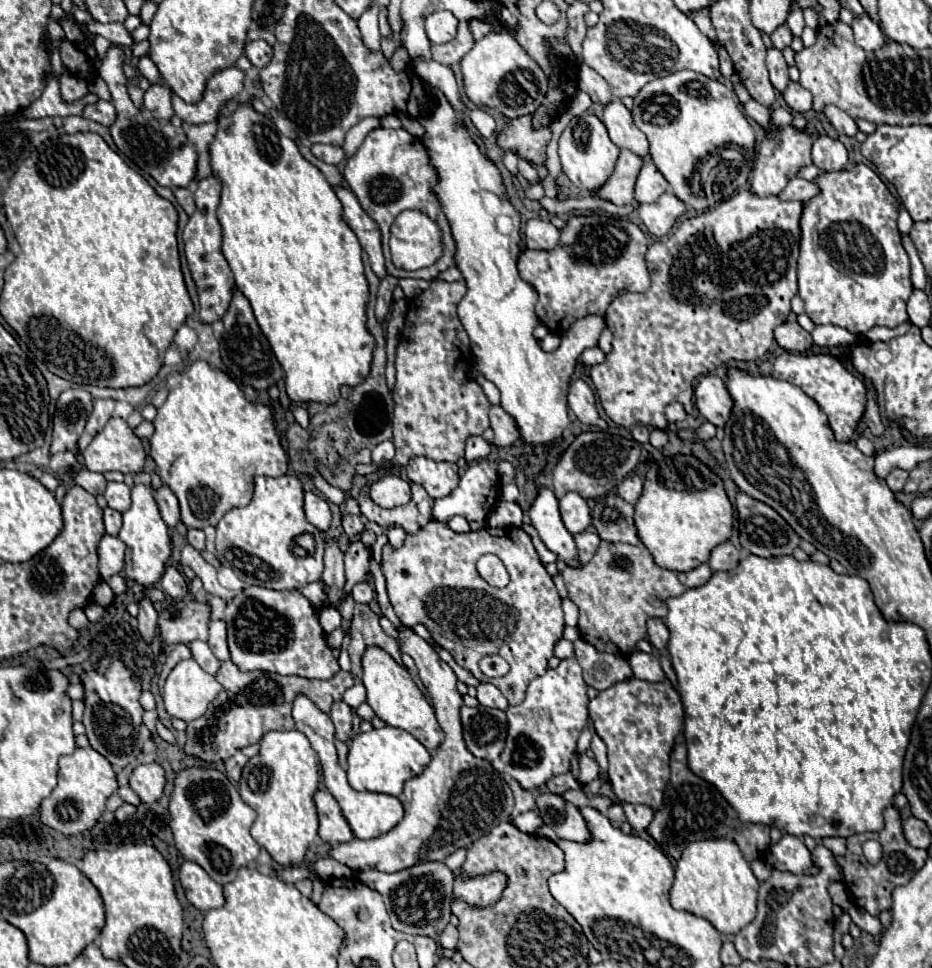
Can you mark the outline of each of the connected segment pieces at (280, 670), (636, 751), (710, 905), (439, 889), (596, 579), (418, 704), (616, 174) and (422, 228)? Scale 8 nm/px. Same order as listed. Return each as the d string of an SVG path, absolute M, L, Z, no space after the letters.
M245 586L243 592L227 602L225 622L231 660L241 670L265 670L283 676L295 674L311 680L329 680L339 672L339 664L319 626L317 612L295 590L277 592L261 586Z
M631 678L627 682L617 682L615 686L603 690L597 694L595 700L589 702L589 718L593 722L593 728L597 736L607 746L607 758L609 758L609 782L611 788L621 802L629 804L645 804L653 810L659 810L663 804L665 786L669 784L669 754L675 744L675 736L683 728L683 704L679 694L671 688L669 680L651 684L637 678Z
M711 838L711 840L691 842L683 850L683 856L675 866L675 882L671 886L669 900L673 908L709 920L721 934L737 934L757 914L757 890L759 890L759 880L755 878L749 862L743 858L739 846L725 838Z
M423 862L399 870L395 874L367 870L359 874L359 880L375 888L383 896L387 912L391 916L391 924L399 932L427 934L439 940L439 934L449 924L451 918L449 904L453 900L453 872L447 868L445 862Z
M601 542L595 558L579 568L565 568L563 580L569 600L579 608L579 634L597 652L631 656L637 642L647 638L647 620L667 616L667 598L685 592L677 574L655 564L647 548Z
M367 646L363 652L363 658L361 658L361 664L363 664L363 686L367 688L367 704L373 708L373 712L385 724L403 728L405 732L413 734L427 750L437 748L443 740L443 730L439 730L433 706L425 700L423 692L411 680L407 668L397 664L379 646Z
M621 150L611 178L607 180L605 186L601 186L597 190L597 196L613 202L615 206L633 204L633 200L635 200L633 188L635 188L635 182L637 182L637 176L639 176L639 170L643 164L645 164L645 160L639 154L635 154L631 150Z
M405 210L391 226L391 256L393 264L403 270L421 270L433 266L443 254L443 234L435 220L421 210Z

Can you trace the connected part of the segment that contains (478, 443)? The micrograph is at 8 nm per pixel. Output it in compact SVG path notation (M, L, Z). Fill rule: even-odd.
M471 436L466 442L465 458L467 458L467 462L473 462L473 460L486 458L490 451L491 443L487 442L482 436Z

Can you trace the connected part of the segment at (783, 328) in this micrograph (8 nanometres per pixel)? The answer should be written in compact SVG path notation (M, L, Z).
M783 322L775 328L775 340L789 352L807 352L811 334L805 332L797 322Z

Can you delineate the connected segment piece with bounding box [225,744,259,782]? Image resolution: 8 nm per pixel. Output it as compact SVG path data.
M259 744L247 746L247 748L243 748L243 750L237 750L229 760L225 760L225 774L227 774L227 778L229 778L231 782L237 782L237 780L241 778L243 766L245 766L247 760L249 760L251 756L255 756L257 752L259 752Z

